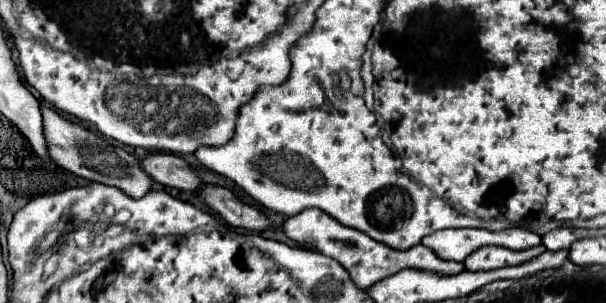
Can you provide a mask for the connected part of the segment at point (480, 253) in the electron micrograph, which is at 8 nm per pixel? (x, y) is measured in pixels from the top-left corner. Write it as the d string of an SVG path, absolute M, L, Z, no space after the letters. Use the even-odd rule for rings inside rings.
M484 246L478 248L470 258L466 258L466 270L496 270L504 266L516 266L540 256L546 246L534 246L530 250L506 250L502 246Z

